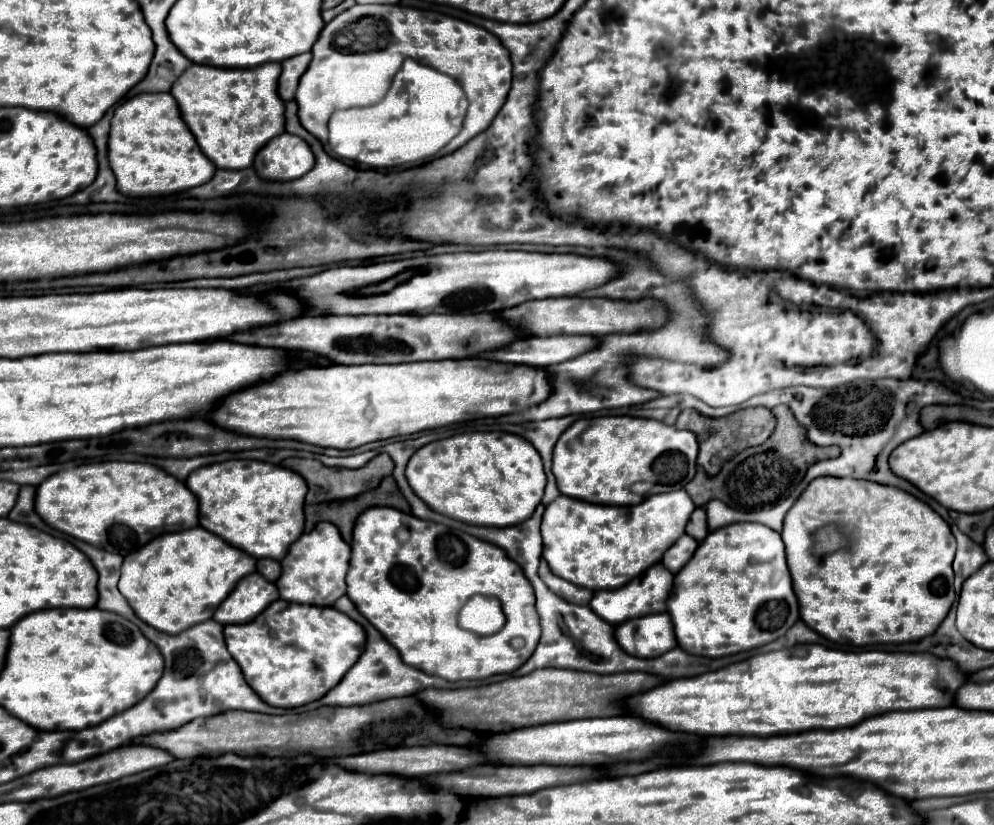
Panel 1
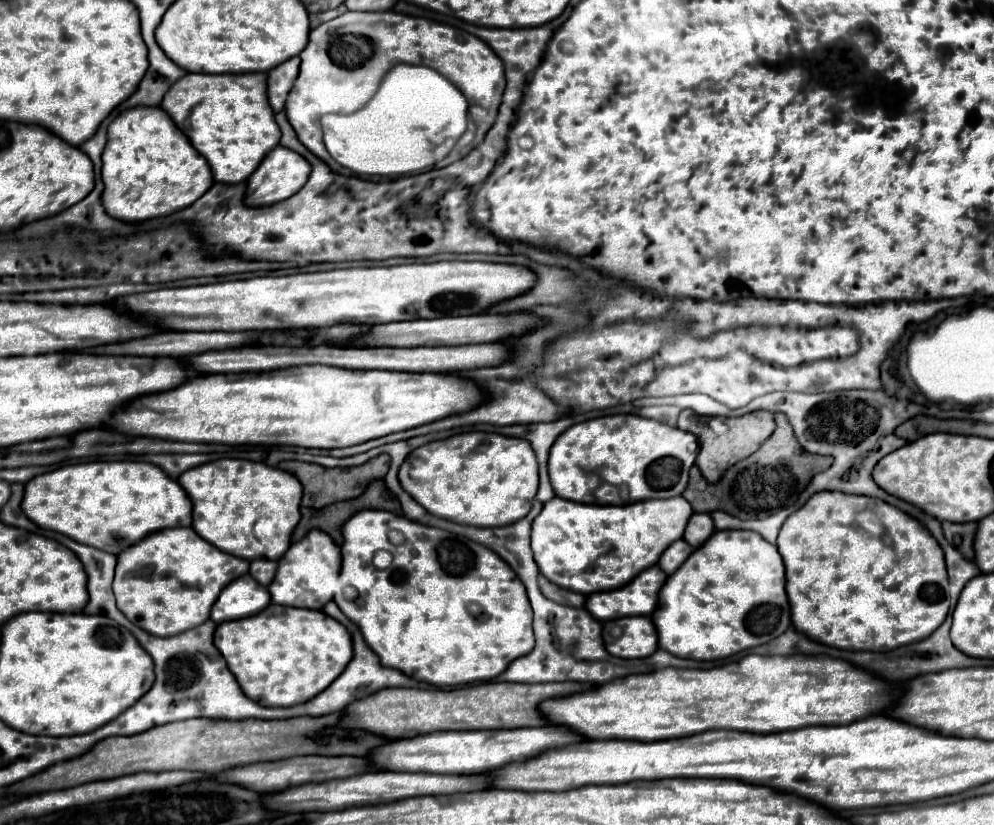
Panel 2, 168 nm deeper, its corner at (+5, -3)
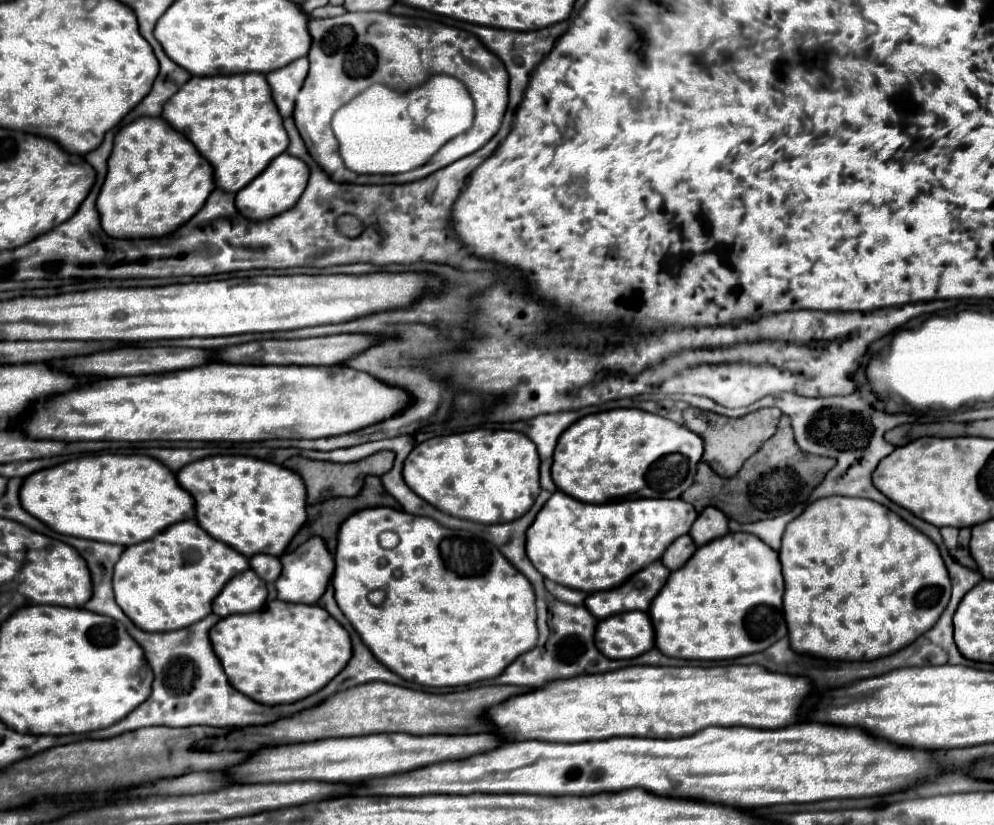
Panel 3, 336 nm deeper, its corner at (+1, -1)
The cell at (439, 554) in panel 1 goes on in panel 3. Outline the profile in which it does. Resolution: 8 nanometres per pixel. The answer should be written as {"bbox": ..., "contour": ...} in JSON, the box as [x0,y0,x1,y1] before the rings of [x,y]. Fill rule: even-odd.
{"bbox":[333,506,537,688],"contour":[[[377,506],[377,508],[363,508],[355,514],[351,514],[347,520],[343,520],[337,536],[337,552],[335,552],[335,574],[333,574],[333,586],[335,586],[335,600],[339,608],[343,610],[345,618],[351,622],[351,626],[357,630],[365,646],[373,652],[373,656],[383,662],[389,670],[399,674],[401,678],[409,682],[417,682],[421,686],[435,686],[435,688],[445,688],[445,686],[467,686],[479,680],[495,678],[499,676],[517,656],[523,652],[529,652],[537,644],[537,612],[535,612],[535,592],[531,582],[515,570],[515,566],[489,542],[477,538],[471,532],[461,532],[461,530],[449,530],[437,524],[431,518],[423,516],[413,516],[405,514],[403,510],[387,508],[387,506]],[[385,530],[393,530],[399,534],[399,544],[391,550],[381,548],[379,544],[379,534]]]}

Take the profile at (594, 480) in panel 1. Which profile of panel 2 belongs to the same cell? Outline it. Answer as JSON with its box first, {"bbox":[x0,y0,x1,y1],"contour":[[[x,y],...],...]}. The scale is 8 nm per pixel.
{"bbox":[549,414,699,504],"contour":[[[635,414],[601,416],[573,424],[553,444],[549,454],[549,478],[559,498],[583,504],[633,504],[649,498],[679,496],[689,480],[689,468],[699,454],[697,438],[679,428]]]}

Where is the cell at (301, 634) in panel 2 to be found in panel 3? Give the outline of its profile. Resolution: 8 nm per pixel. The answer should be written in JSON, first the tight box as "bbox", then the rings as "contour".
{"bbox":[209,602,351,704],"contour":[[[267,602],[259,612],[231,614],[209,630],[211,646],[235,690],[261,704],[285,704],[321,690],[351,658],[347,630],[321,606]]]}

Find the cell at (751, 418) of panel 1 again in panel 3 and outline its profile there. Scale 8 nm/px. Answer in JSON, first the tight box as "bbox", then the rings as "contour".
{"bbox":[683,408,781,476],"contour":[[[687,408],[683,412],[685,418],[685,426],[689,430],[693,430],[695,434],[699,434],[705,442],[705,454],[703,460],[719,474],[719,476],[733,476],[739,472],[739,468],[743,466],[743,462],[753,456],[761,444],[765,440],[769,440],[775,430],[777,430],[777,422],[781,418],[781,410],[779,408],[763,408],[757,412],[751,412],[743,418],[725,418],[725,416],[717,416],[711,412],[703,412],[699,408]]]}

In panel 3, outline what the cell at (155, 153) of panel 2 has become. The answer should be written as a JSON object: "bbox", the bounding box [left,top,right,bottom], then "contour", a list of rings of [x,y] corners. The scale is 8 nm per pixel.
{"bbox":[97,118,215,238],"contour":[[[137,118],[115,134],[113,152],[107,162],[107,176],[97,196],[97,210],[103,230],[113,238],[161,238],[189,222],[215,190],[209,162],[197,154],[197,148],[177,130],[171,130],[163,118]]]}

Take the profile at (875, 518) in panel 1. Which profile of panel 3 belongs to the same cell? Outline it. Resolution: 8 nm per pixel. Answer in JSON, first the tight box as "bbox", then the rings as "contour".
{"bbox":[779,496,951,662],"contour":[[[829,496],[813,502],[787,526],[779,560],[785,578],[783,610],[791,650],[813,658],[857,662],[889,656],[935,626],[951,598],[951,582],[937,546],[885,506],[865,498]]]}

